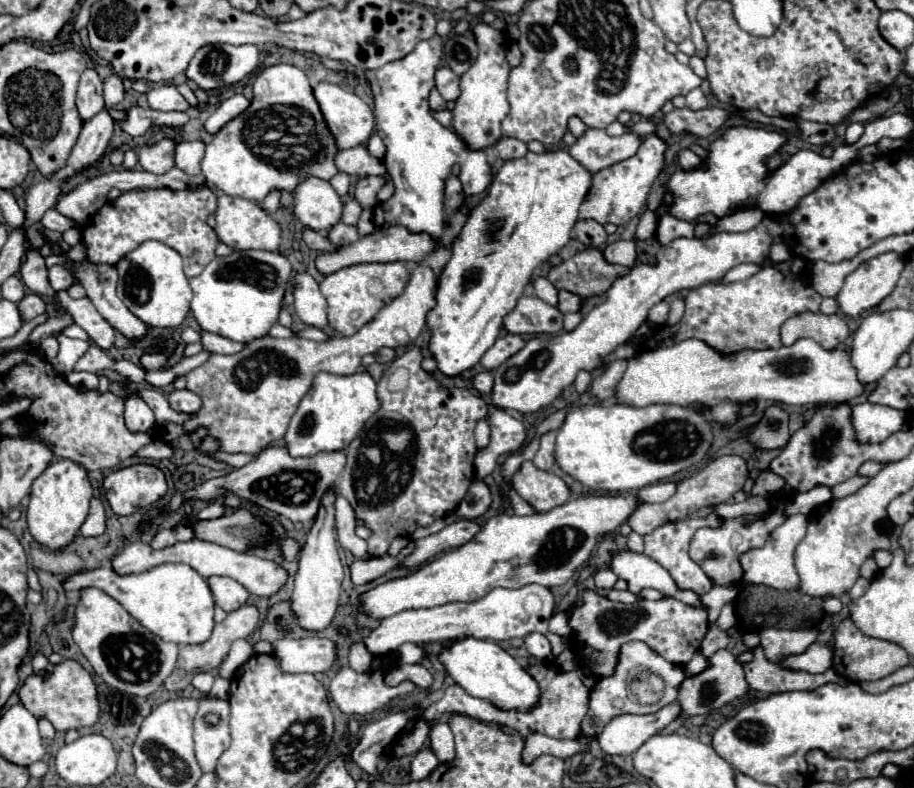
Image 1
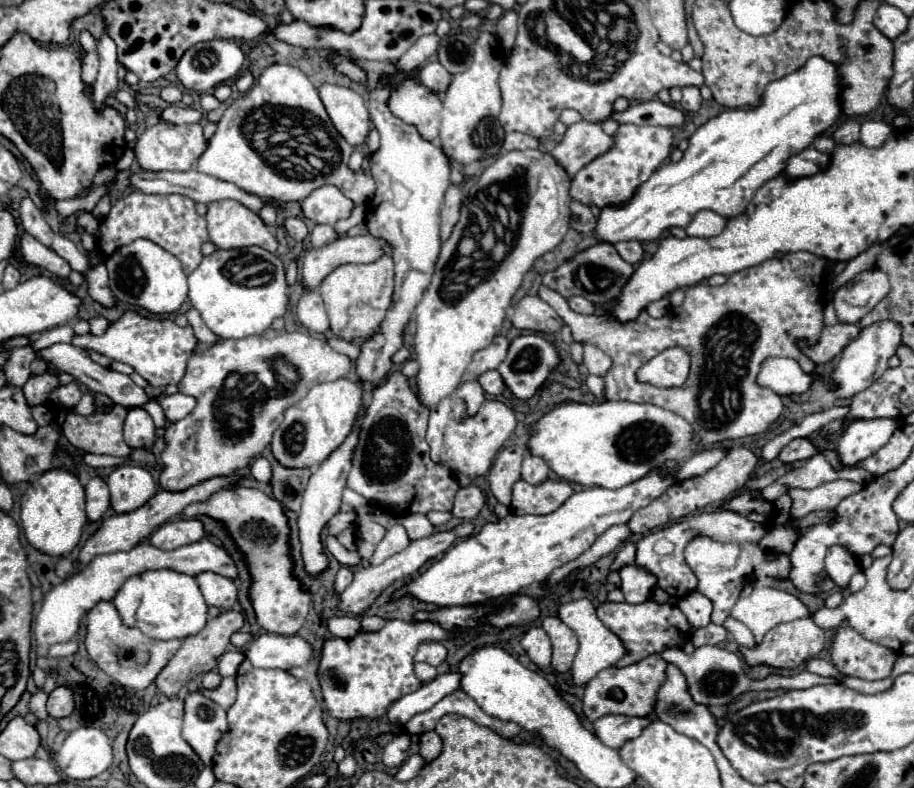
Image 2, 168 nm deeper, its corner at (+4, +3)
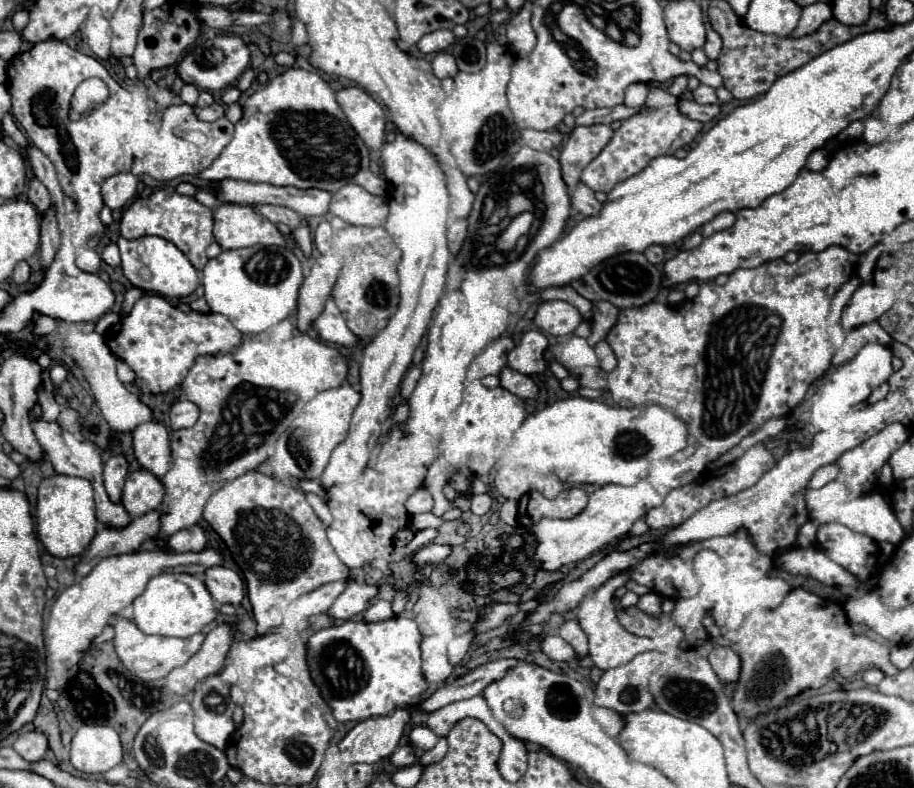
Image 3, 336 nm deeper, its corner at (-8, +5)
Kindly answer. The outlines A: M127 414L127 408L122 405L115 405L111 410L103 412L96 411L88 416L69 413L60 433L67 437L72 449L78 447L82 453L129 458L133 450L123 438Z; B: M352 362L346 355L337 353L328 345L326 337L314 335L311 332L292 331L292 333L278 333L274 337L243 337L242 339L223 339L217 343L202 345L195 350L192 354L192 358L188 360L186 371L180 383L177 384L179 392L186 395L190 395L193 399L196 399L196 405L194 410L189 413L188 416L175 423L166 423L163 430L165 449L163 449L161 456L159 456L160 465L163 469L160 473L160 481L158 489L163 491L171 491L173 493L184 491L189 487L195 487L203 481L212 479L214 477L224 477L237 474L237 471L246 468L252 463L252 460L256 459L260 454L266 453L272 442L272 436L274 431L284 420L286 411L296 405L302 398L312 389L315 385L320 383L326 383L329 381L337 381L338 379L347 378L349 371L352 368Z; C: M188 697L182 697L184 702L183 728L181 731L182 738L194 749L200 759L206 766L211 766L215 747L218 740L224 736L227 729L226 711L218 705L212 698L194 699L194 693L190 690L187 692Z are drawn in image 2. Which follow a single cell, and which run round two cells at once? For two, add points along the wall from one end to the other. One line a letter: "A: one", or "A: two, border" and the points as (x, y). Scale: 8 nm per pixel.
A: one
B: one
C: one

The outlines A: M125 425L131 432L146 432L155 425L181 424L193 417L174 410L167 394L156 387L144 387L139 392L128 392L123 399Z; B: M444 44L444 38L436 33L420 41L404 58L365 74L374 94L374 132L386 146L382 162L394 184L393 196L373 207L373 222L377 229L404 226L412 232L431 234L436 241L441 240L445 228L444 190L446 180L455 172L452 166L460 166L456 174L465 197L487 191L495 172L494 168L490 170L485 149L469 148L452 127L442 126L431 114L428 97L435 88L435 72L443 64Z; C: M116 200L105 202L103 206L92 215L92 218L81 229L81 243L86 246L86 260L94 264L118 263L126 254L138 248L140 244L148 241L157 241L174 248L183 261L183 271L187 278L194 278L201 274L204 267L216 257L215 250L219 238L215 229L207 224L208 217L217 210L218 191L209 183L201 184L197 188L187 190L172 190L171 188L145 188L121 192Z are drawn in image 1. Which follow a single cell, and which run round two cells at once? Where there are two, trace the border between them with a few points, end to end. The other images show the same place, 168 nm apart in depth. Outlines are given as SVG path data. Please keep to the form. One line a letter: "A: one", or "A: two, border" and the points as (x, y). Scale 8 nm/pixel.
A: two, border (136, 393), (152, 411), (157, 424)
B: one
C: one

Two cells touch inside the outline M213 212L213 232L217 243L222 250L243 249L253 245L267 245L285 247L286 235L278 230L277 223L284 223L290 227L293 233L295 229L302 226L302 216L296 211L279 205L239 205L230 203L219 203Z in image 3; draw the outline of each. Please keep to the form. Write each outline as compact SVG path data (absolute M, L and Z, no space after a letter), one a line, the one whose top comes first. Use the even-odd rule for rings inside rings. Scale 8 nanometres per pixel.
M219 203L212 212L214 237L222 250L243 249L259 244L285 247L287 244L284 241L287 237L278 230L277 224L249 205Z
M252 205L251 207L262 213L266 219L274 224L284 223L288 225L292 233L302 226L302 216L287 207L279 205Z

